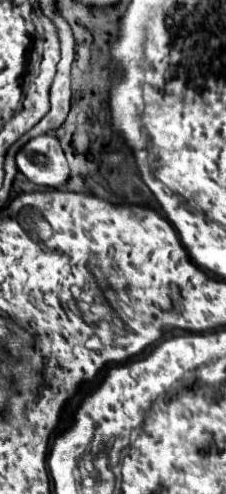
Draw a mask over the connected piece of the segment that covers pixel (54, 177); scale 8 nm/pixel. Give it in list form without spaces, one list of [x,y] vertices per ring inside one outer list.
[[[48,134],[32,138],[16,154],[16,164],[30,182],[44,188],[60,188],[70,180],[70,168],[60,142]]]

